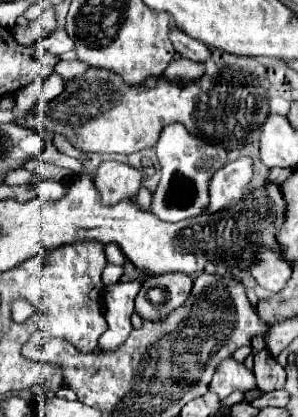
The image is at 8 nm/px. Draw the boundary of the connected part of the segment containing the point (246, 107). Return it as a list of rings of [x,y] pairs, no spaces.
[[[89,67],[81,77],[75,77],[65,83],[65,91],[49,101],[39,103],[37,113],[29,113],[25,119],[21,119],[23,125],[35,129],[35,115],[37,125],[45,127],[51,133],[65,135],[73,147],[81,151],[91,153],[135,153],[147,147],[155,147],[159,141],[161,129],[171,123],[183,123],[189,133],[201,137],[203,141],[209,141],[211,145],[221,145],[227,151],[243,149],[247,145],[249,135],[255,131],[261,131],[261,125],[269,117],[269,97],[267,89],[259,83],[259,79],[247,71],[225,67],[219,71],[219,75],[209,77],[203,75],[197,81],[191,83],[175,83],[165,77],[147,77],[141,85],[125,85],[117,73],[109,73],[109,69],[93,69]]]

